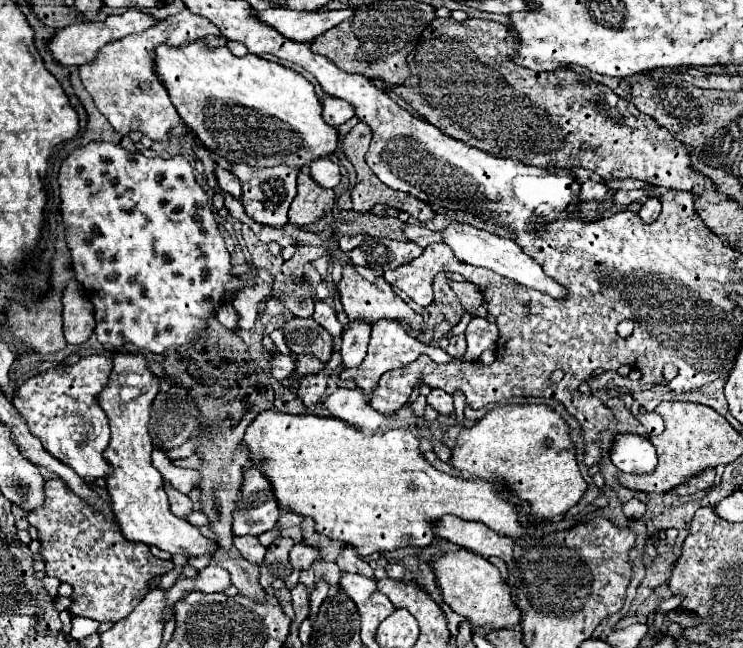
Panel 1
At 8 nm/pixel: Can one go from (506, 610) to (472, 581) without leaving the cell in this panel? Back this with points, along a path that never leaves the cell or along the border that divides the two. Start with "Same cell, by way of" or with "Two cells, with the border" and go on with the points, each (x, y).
Same cell, by way of (490, 599)

